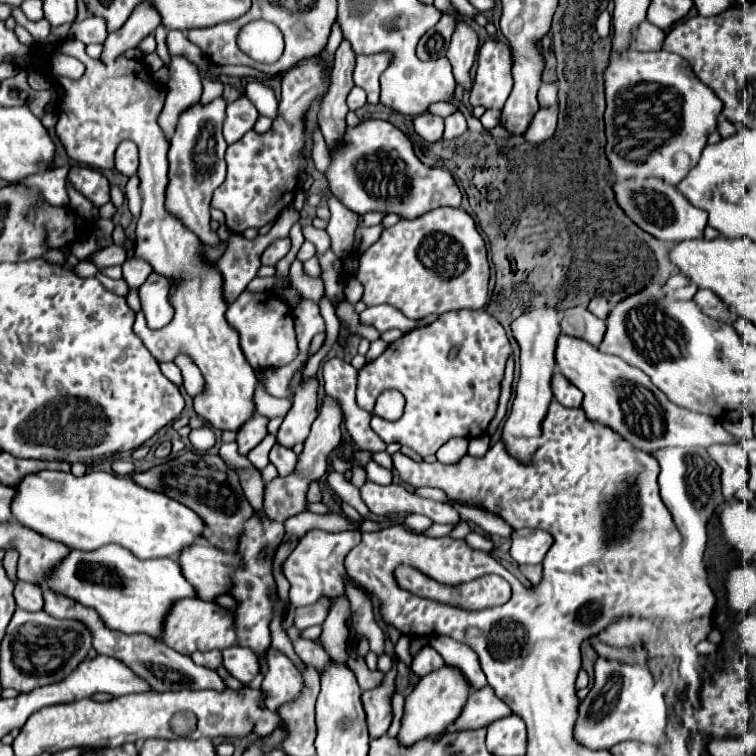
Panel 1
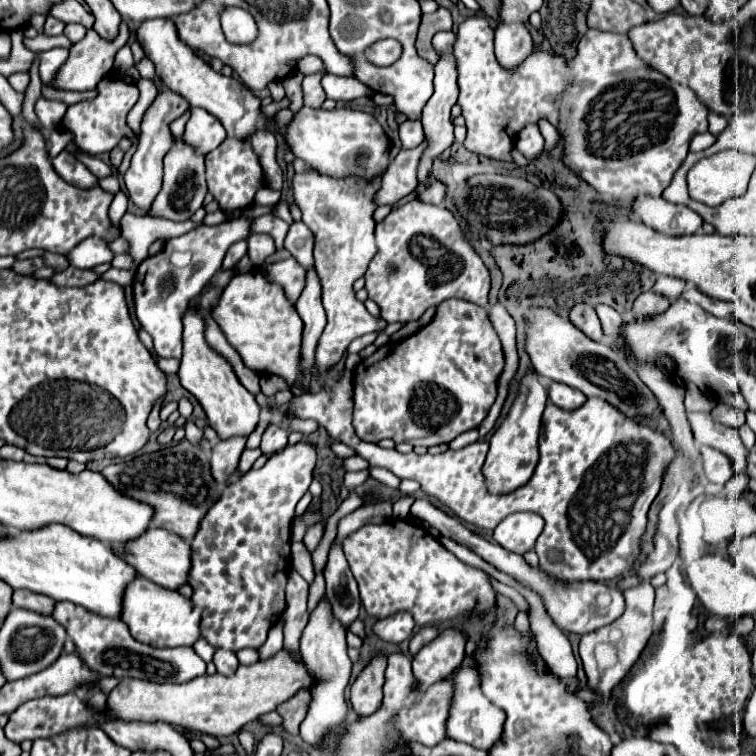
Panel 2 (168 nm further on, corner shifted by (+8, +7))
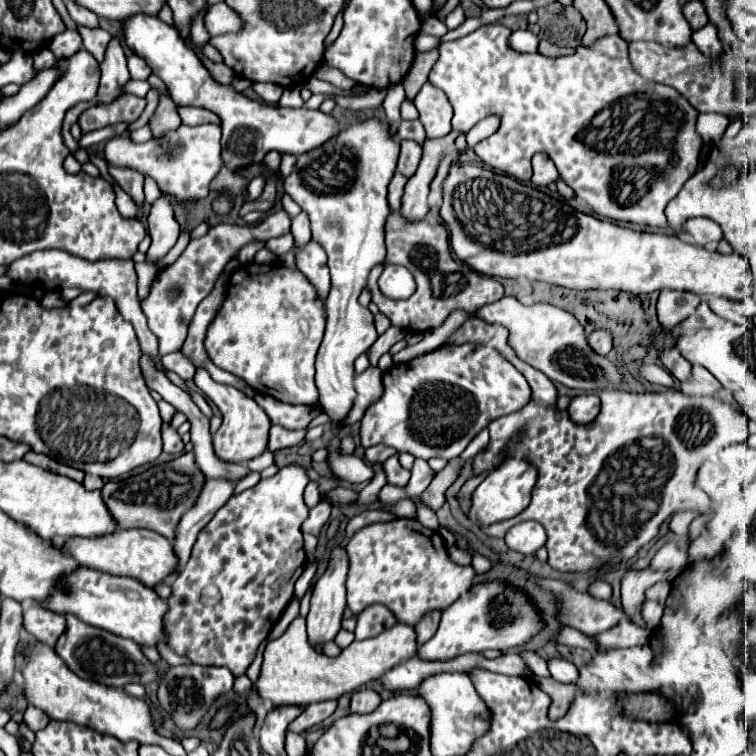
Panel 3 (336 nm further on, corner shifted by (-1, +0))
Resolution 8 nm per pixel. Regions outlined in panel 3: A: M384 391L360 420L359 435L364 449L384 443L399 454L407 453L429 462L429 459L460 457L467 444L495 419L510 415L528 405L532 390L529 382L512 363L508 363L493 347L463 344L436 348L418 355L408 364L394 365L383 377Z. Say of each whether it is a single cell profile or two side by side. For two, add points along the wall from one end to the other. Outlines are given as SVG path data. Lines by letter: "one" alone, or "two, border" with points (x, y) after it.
A: one

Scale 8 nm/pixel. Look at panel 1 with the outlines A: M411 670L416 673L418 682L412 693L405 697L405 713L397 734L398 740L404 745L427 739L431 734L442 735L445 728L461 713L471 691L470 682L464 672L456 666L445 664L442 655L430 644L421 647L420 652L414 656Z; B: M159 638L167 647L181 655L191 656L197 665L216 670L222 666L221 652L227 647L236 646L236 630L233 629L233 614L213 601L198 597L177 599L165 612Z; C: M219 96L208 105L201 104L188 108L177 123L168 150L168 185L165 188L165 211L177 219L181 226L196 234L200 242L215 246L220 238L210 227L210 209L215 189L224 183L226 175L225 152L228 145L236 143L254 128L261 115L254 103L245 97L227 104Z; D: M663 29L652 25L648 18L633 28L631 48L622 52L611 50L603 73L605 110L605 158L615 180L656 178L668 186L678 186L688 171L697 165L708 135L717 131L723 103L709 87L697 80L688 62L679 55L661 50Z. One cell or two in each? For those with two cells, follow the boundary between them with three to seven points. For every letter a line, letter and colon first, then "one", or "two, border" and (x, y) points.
A: two, border (444, 664), (431, 671), (418, 679)
B: two, border (220, 652), (217, 649), (196, 651), (191, 656)
C: two, border (227, 104), (225, 106), (221, 132), (223, 139), (228, 144)
D: two, border (631, 48), (636, 50), (660, 50)

